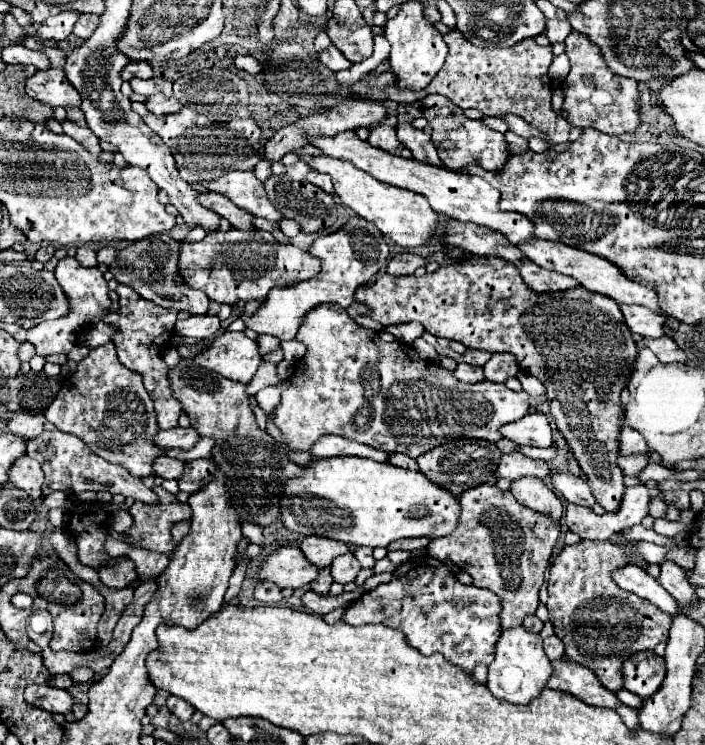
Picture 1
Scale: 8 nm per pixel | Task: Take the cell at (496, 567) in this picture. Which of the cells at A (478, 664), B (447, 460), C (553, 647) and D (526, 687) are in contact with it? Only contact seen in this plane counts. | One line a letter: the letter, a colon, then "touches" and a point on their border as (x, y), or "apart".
A: touches (499, 600)
B: touches (476, 486)
C: apart
D: touches (511, 628)

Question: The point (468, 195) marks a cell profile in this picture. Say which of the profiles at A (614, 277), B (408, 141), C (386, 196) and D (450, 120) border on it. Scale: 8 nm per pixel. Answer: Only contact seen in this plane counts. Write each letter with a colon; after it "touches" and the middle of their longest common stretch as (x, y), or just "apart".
A: touches (526, 240)
B: touches (426, 162)
C: touches (384, 182)
D: touches (451, 169)

